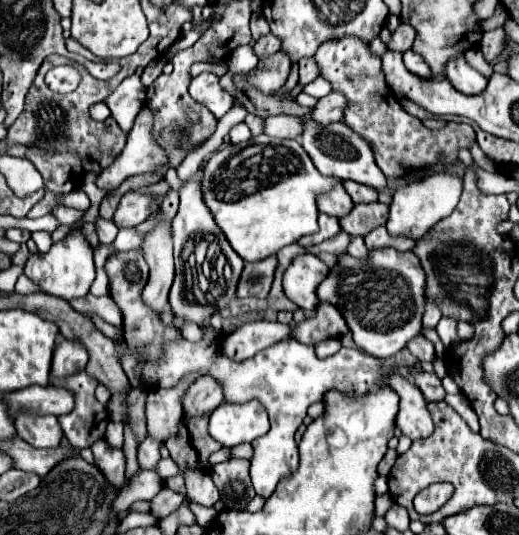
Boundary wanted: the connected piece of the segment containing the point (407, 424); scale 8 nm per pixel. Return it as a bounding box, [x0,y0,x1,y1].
[382,372,434,440]

